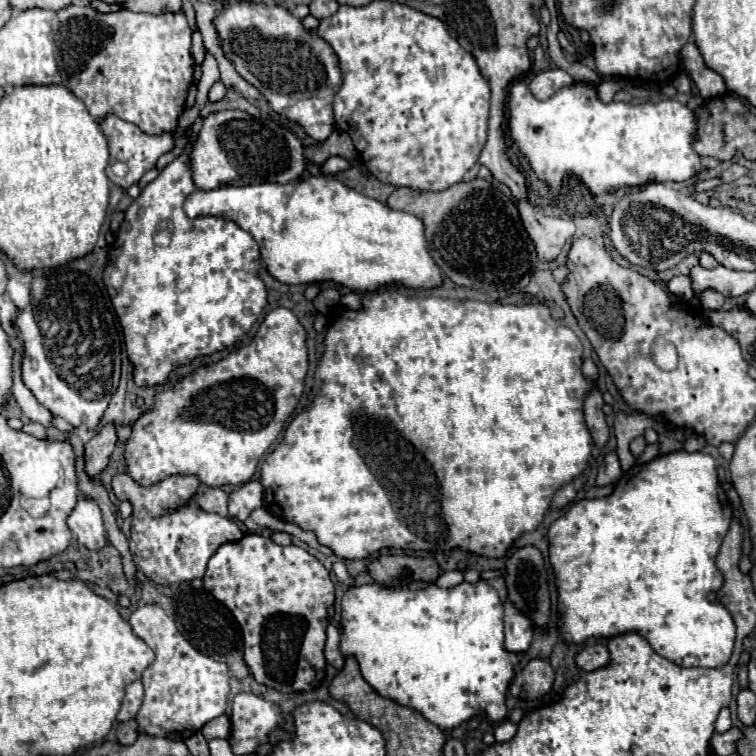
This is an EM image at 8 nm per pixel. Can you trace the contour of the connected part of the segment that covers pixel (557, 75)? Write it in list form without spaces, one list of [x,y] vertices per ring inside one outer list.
[[[547,70],[547,72],[541,72],[537,76],[533,76],[531,80],[531,92],[535,98],[541,98],[541,100],[547,100],[551,98],[557,90],[561,90],[563,86],[571,86],[575,80],[565,72],[565,70]]]

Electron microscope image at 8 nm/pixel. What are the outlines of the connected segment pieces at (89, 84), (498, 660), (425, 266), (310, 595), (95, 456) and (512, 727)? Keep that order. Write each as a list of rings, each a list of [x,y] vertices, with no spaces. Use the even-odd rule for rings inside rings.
[[[73,4],[73,6],[59,12],[59,34],[55,34],[55,58],[59,58],[59,74],[63,74],[61,66],[67,68],[67,76],[63,76],[61,84],[65,84],[77,98],[81,98],[87,104],[87,108],[89,108],[89,112],[95,120],[103,118],[105,114],[115,114],[121,120],[139,126],[145,134],[151,134],[151,136],[159,136],[163,132],[171,132],[171,130],[177,128],[177,120],[179,120],[179,116],[183,114],[183,108],[185,108],[187,90],[193,82],[193,66],[195,66],[195,62],[191,58],[191,30],[189,30],[189,24],[187,24],[187,18],[183,16],[183,12],[155,16],[155,14],[145,14],[145,12],[117,10],[117,12],[109,12],[109,14],[99,14],[91,6]]]
[[[479,580],[475,584],[461,582],[453,588],[439,588],[437,584],[427,584],[421,590],[403,590],[403,588],[391,588],[391,586],[379,586],[379,584],[365,584],[365,586],[353,586],[345,592],[343,596],[343,614],[341,614],[341,654],[343,658],[353,656],[359,662],[363,678],[385,698],[391,698],[403,706],[411,706],[413,710],[421,712],[429,722],[439,726],[441,730],[453,730],[461,722],[469,720],[475,714],[485,714],[489,716],[489,722],[500,722],[507,716],[507,707],[505,705],[505,692],[509,686],[509,680],[513,676],[513,666],[521,660],[521,654],[507,654],[504,649],[504,607],[499,594],[485,582]]]
[[[303,176],[287,184],[263,182],[247,186],[221,186],[215,190],[195,190],[185,200],[189,218],[217,216],[235,222],[247,230],[259,244],[261,260],[267,272],[283,284],[337,282],[353,290],[375,290],[385,284],[403,284],[407,288],[431,288],[441,284],[441,270],[427,252],[423,222],[409,212],[399,212],[367,198],[333,176]]]
[[[245,534],[237,542],[227,542],[217,548],[209,558],[207,572],[203,576],[203,588],[209,590],[215,600],[225,604],[243,632],[243,652],[245,664],[249,666],[253,678],[283,694],[289,692],[309,692],[315,690],[325,678],[325,628],[327,628],[327,608],[335,600],[335,584],[329,570],[307,550],[299,546],[279,546],[271,538],[259,534]]]
[[[115,424],[101,426],[97,430],[97,436],[93,436],[85,444],[85,470],[89,476],[99,476],[99,472],[105,470],[115,444],[117,444]]]
[[[505,720],[505,722],[501,722],[497,728],[495,728],[495,740],[497,742],[507,742],[507,740],[511,740],[513,736],[515,736],[515,732],[517,732],[517,724],[515,722],[511,722],[511,720]]]

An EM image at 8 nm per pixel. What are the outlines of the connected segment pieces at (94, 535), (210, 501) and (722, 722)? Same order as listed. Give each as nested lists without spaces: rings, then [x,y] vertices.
[[[79,496],[77,506],[67,518],[67,526],[73,532],[73,536],[89,550],[99,550],[107,544],[101,512],[97,504],[87,496]]]
[[[201,486],[199,494],[195,496],[199,506],[203,506],[203,510],[211,510],[219,516],[227,516],[227,502],[229,502],[229,494],[223,492],[221,488],[209,488],[209,486]]]
[[[723,708],[717,716],[717,722],[715,722],[715,730],[717,732],[727,732],[731,728],[731,714],[729,714],[729,708]]]

